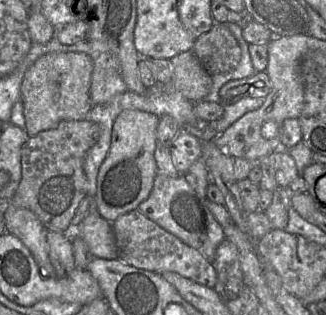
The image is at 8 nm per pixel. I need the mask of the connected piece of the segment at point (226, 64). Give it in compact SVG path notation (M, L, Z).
M215 23L208 32L199 36L195 40L192 51L205 70L212 76L226 74L235 70L242 56L238 41L224 23Z

